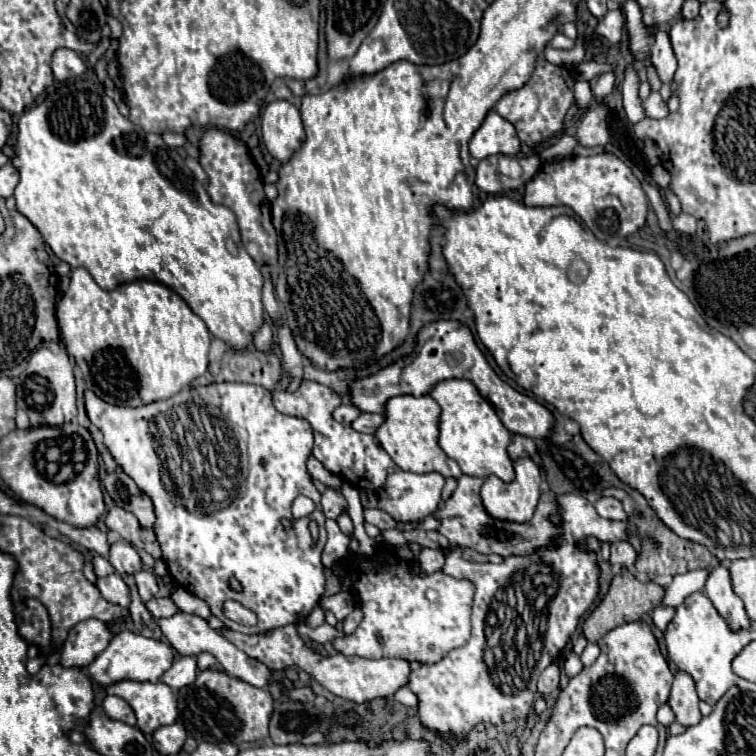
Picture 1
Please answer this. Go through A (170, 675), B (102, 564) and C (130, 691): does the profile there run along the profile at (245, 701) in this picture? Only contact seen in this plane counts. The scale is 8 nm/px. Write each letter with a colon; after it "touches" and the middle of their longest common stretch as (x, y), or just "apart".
A: touches (189, 684)
B: apart
C: touches (176, 705)

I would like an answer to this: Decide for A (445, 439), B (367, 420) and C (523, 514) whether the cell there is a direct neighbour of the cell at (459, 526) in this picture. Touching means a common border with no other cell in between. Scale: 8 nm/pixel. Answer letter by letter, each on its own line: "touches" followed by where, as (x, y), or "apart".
A: touches (474, 475)
B: apart
C: touches (502, 519)

